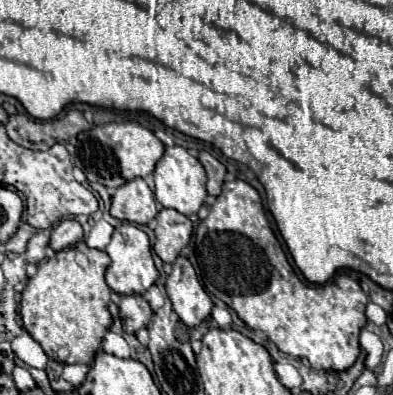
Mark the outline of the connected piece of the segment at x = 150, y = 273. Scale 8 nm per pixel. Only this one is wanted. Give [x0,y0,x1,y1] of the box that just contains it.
[107,223,157,295]

